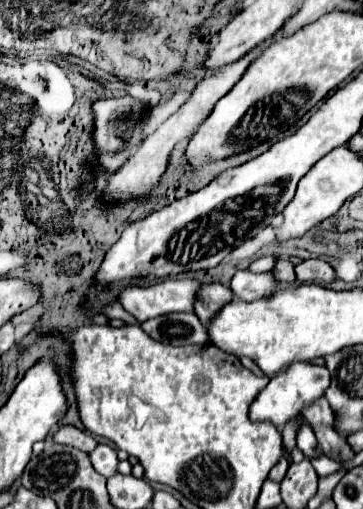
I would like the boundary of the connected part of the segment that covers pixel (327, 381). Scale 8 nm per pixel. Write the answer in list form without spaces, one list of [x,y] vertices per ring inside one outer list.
[[[295,362],[295,366],[289,366],[285,372],[279,372],[271,378],[271,382],[259,392],[259,396],[253,400],[249,408],[249,418],[253,422],[271,422],[277,428],[283,428],[291,420],[301,416],[301,410],[311,406],[315,400],[325,396],[327,386],[331,386],[331,374],[325,366],[315,366],[307,362]]]

